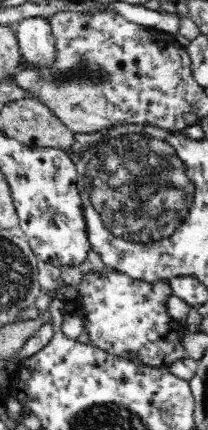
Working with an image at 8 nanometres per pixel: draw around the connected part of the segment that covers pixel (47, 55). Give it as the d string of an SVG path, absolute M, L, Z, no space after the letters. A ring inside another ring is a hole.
M31 16L23 19L16 37L24 66L47 68L55 62L57 48L51 25L46 17Z

